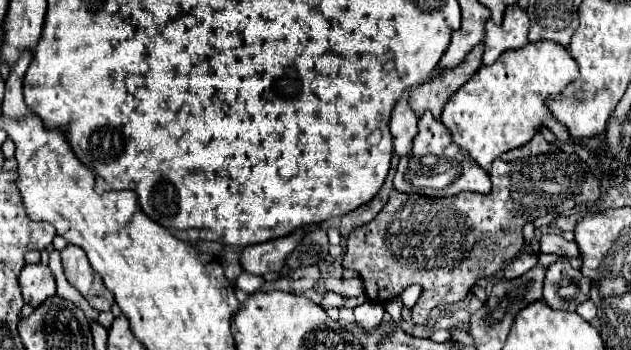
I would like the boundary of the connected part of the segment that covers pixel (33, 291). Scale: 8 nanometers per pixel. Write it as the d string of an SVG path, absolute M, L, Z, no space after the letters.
M27 264L19 274L25 304L37 308L55 294L55 278L45 264Z

